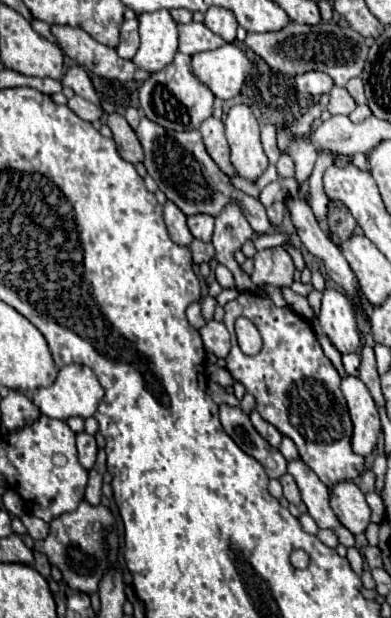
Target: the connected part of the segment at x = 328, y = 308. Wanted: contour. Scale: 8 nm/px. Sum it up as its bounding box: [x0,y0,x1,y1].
[318,288,360,354]

